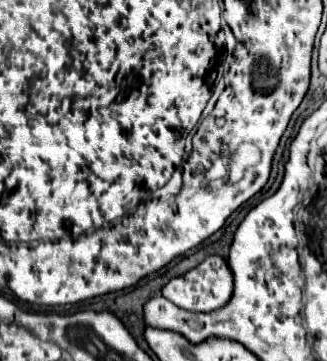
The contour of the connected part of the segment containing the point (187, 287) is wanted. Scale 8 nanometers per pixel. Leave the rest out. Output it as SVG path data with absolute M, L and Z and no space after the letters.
M208 256L200 266L188 270L184 276L172 278L164 288L162 296L176 304L178 308L192 310L192 312L210 312L224 306L232 296L232 272L220 256Z

